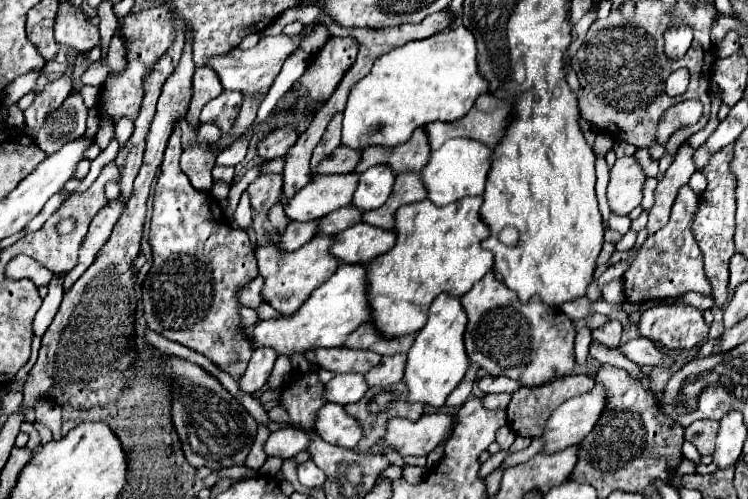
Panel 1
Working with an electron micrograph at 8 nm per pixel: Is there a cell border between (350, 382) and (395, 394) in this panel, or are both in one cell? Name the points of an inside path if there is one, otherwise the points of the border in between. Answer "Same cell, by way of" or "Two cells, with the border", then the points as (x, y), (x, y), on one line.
Two cells, with the border (345, 406), (360, 401), (369, 387)

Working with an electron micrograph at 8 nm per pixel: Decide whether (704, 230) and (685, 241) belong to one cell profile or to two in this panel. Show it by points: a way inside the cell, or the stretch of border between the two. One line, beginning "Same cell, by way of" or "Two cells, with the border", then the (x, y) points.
Two cells, with the border (699, 196), (698, 210), (693, 222), (693, 232), (696, 236), (697, 244), (704, 254), (704, 271), (708, 276), (709, 284), (711, 284), (713, 298)

